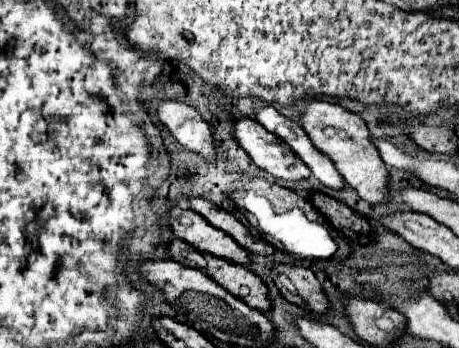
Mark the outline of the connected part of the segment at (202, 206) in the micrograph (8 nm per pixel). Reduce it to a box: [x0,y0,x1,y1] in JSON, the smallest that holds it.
[188,197,274,255]

